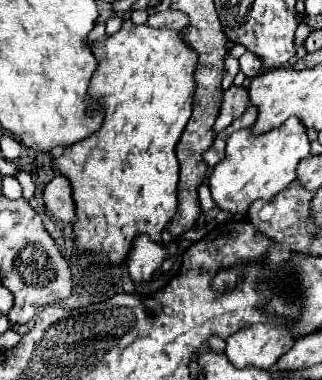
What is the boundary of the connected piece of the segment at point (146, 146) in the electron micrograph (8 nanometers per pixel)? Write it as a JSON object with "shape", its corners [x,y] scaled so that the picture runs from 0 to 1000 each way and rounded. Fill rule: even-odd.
{"shape":[[[382,53],[382,68],[363,89],[351,95],[314,95],[301,100],[289,116],[283,116],[283,132],[289,132],[289,147],[301,153],[307,174],[283,205],[283,237],[276,237],[276,253],[283,258],[307,258],[320,263],[320,284],[326,284],[326,321],[314,332],[307,347],[295,347],[289,358],[214,384],[196,395],[196,405],[183,416],[165,421],[165,442],[208,463],[220,474],[220,489],[227,489],[227,521],[233,521],[233,537],[239,537],[239,553],[233,553],[233,637],[245,647],[252,663],[264,658],[283,658],[295,668],[320,663],[320,668],[339,668],[345,689],[351,695],[376,695],[401,658],[407,658],[407,642],[419,632],[419,621],[432,616],[457,616],[469,621],[481,637],[500,637],[500,605],[531,584],[531,574],[543,568],[550,558],[550,474],[556,474],[556,432],[550,432],[550,416],[543,416],[543,379],[556,374],[568,342],[575,342],[575,326],[587,321],[593,311],[593,295],[599,295],[599,253],[606,253],[606,211],[599,211],[599,189],[612,179],[612,137],[568,105],[568,84],[550,84],[550,79],[519,79],[519,74],[463,74],[457,63],[413,63],[407,53]]]}

